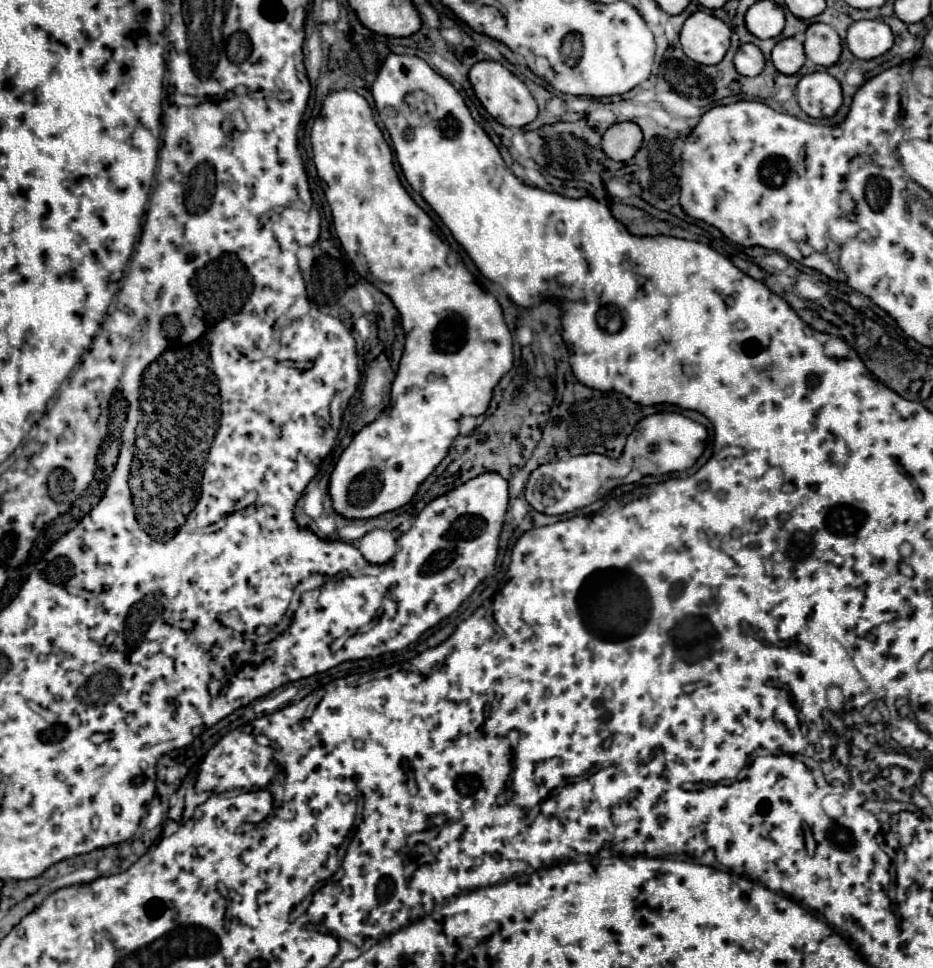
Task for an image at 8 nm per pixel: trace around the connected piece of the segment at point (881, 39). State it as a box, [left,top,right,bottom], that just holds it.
[846,20,894,60]

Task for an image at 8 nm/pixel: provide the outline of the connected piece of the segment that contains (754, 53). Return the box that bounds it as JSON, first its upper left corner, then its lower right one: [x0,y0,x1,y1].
[734,44,764,76]

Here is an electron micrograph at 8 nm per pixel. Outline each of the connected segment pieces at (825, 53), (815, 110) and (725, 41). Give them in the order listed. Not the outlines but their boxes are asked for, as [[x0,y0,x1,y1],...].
[[804,24,840,66],[796,72,842,118],[680,12,730,64]]

